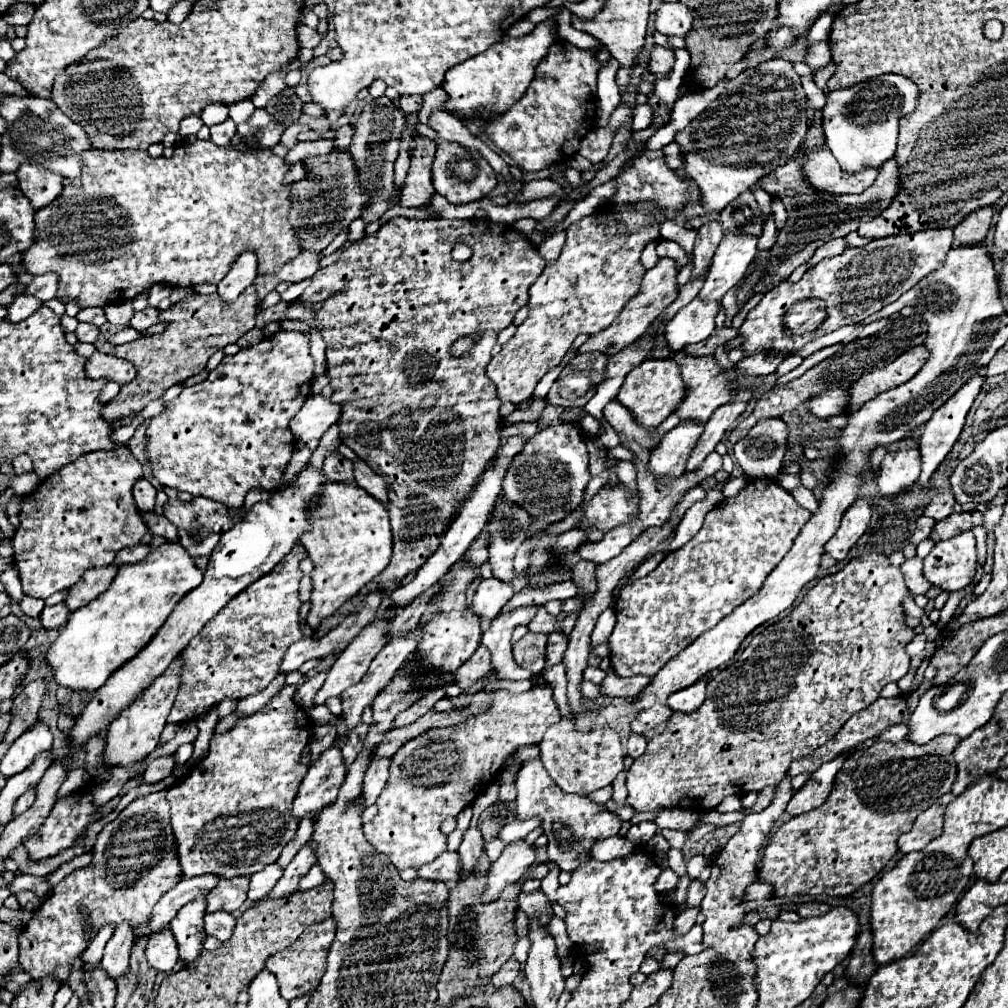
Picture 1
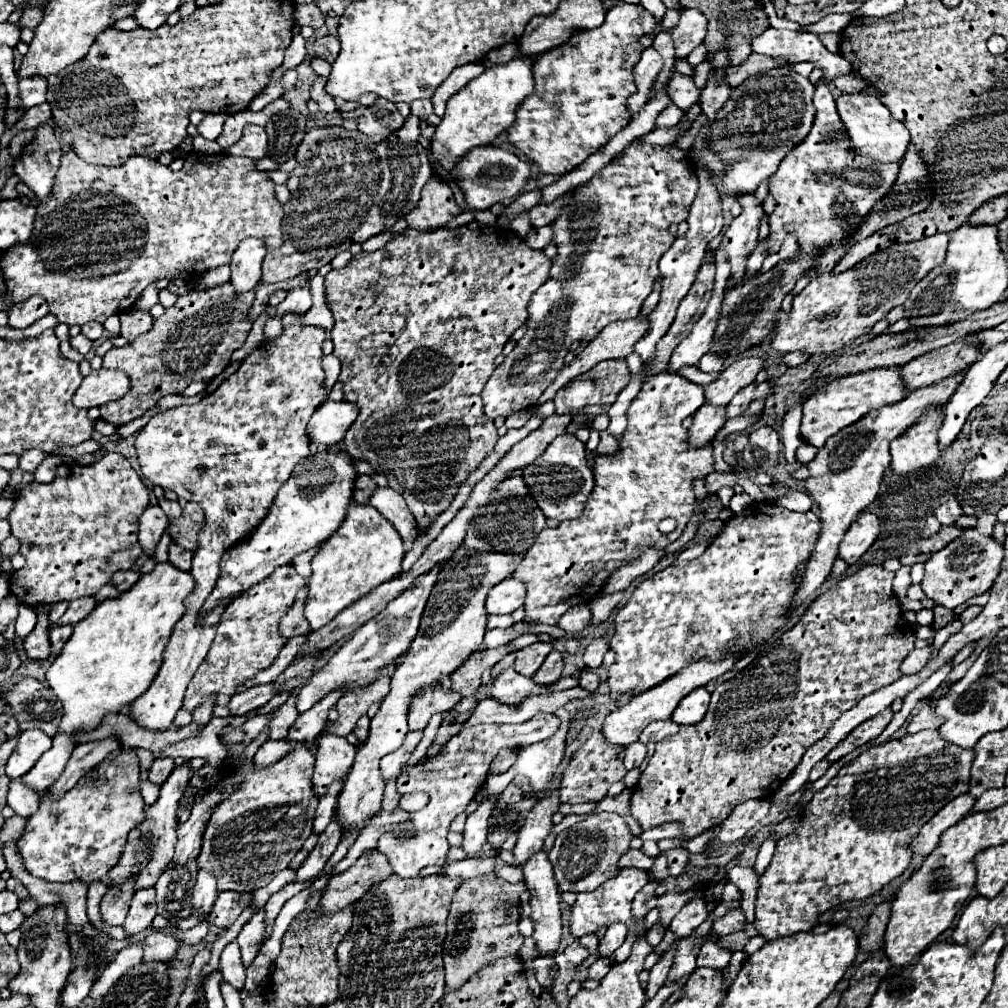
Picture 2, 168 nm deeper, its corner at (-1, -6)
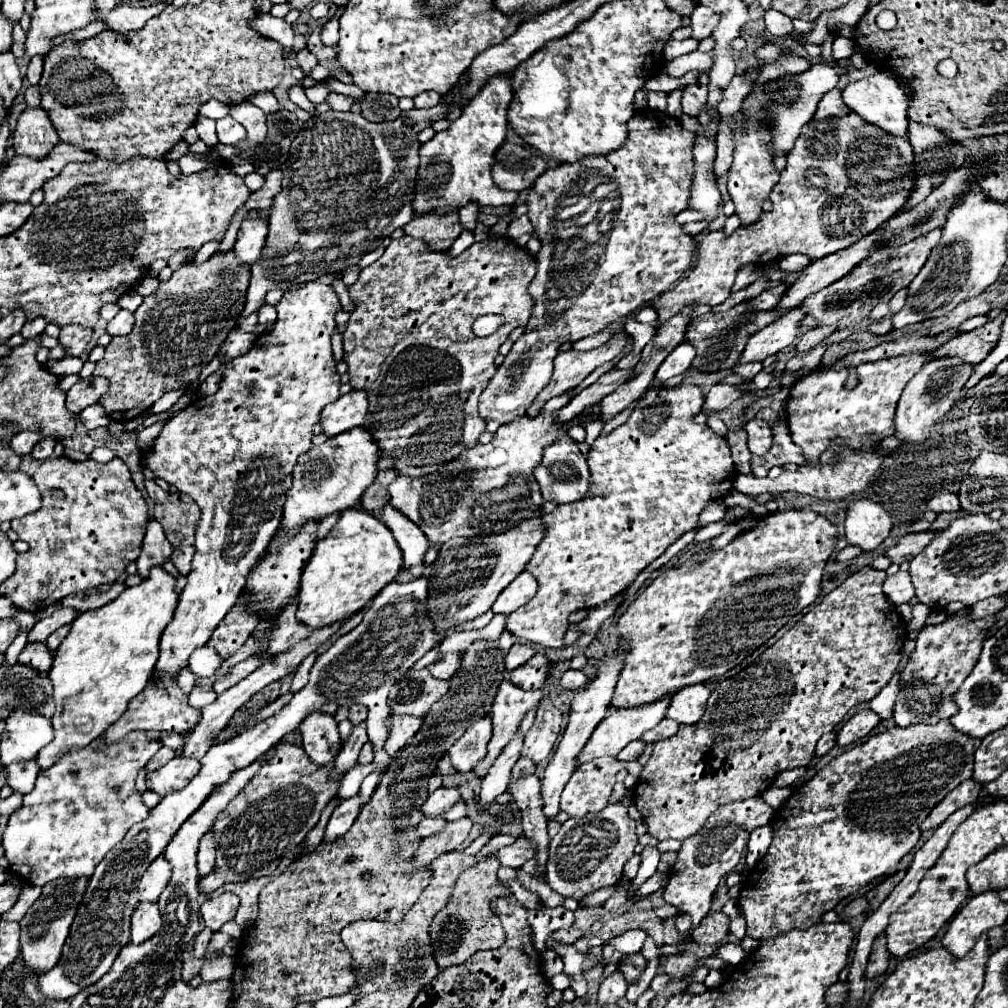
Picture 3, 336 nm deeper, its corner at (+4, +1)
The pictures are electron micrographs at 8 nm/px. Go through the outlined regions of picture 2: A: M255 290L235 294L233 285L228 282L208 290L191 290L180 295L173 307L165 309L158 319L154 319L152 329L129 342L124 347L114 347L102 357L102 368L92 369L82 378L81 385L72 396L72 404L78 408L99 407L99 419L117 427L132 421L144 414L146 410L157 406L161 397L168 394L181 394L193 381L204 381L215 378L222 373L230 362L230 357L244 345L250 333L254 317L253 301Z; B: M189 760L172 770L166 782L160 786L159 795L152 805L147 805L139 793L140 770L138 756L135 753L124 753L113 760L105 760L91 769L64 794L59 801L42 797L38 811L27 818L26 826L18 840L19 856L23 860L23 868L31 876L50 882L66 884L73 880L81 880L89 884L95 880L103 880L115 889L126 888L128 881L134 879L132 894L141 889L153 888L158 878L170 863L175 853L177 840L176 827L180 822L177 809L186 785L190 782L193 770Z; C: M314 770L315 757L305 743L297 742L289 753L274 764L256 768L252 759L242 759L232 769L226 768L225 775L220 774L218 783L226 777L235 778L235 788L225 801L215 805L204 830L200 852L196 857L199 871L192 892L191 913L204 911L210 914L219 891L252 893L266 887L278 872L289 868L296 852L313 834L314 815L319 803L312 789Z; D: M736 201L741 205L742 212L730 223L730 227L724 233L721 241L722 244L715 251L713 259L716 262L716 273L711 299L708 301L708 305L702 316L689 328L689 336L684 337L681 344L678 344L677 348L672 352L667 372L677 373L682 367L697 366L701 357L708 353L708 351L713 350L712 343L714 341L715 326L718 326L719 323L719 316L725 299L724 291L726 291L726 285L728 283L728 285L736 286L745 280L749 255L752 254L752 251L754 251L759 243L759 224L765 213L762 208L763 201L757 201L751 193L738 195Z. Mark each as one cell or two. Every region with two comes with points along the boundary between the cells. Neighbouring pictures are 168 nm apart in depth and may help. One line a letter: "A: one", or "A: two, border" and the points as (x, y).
A: two, border (102, 367), (121, 370), (129, 379), (130, 387), (122, 396), (104, 402), (99, 407)
B: two, border (147, 806), (143, 818), (126, 834), (120, 856), (106, 872), (106, 880)
C: two, border (199, 870), (205, 869), (212, 875), (216, 881), (218, 892)
D: two, border (719, 248), (723, 251), (729, 264), (727, 282)

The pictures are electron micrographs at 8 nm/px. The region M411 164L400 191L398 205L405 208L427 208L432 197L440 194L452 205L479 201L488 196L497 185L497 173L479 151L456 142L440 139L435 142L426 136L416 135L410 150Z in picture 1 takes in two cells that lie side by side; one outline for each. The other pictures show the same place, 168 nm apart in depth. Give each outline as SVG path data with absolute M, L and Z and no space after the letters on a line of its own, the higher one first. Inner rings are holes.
M416 135L410 150L411 164L400 191L398 205L405 208L427 208L436 195L433 186L432 165L437 142L426 136Z
M442 139L436 144L432 174L436 194L446 197L452 205L462 205L484 199L498 183L497 173L479 151Z

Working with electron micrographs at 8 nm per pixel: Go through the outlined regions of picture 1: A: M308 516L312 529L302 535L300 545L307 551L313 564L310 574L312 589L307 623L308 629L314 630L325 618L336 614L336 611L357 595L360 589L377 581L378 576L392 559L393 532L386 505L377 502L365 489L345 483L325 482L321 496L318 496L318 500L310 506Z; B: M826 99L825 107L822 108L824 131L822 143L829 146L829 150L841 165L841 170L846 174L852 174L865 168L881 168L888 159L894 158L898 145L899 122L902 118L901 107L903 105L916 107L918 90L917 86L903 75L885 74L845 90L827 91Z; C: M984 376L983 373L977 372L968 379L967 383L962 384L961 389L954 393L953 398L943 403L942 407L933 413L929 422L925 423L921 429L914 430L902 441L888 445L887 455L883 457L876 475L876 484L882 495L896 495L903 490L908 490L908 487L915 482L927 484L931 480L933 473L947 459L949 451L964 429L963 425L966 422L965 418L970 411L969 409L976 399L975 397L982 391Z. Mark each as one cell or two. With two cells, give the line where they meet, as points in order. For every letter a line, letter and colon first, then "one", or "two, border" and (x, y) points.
A: one
B: one
C: two, border (921, 429), (918, 439), (921, 459), (919, 475), (917, 477), (918, 481)

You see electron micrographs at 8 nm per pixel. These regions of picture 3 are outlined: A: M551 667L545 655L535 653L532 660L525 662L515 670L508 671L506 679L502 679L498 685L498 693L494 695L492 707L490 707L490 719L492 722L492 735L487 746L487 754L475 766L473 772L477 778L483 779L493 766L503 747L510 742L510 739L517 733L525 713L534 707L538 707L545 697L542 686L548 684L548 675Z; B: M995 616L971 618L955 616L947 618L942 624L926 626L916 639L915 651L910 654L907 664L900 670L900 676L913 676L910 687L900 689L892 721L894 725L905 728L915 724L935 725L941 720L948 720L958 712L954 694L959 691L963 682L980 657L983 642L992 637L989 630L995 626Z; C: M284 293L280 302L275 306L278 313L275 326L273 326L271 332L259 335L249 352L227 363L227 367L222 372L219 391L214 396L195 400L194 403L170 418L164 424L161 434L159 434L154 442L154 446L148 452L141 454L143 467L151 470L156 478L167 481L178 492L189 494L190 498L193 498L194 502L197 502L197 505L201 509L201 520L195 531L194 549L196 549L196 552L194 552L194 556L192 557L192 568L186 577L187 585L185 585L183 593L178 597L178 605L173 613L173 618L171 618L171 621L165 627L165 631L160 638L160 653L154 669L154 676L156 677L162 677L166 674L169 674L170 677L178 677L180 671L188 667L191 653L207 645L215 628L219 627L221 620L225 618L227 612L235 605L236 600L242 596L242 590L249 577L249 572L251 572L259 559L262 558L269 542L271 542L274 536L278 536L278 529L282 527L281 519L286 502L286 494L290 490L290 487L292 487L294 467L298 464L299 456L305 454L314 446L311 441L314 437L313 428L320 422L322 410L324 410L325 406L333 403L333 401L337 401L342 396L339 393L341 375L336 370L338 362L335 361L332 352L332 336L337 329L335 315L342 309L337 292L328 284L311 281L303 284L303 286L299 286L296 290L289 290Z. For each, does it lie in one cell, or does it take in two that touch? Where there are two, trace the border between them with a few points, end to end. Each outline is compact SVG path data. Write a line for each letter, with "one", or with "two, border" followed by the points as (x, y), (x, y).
A: two, border (507, 677), (522, 688), (541, 689)
B: one
C: one

